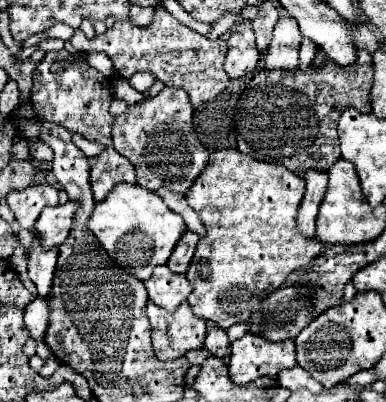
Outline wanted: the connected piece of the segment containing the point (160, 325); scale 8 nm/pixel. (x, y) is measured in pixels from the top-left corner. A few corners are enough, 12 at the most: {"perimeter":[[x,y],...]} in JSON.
{"perimeter":[[148,302],[162,362],[204,346],[206,320],[188,302],[174,314]]}

